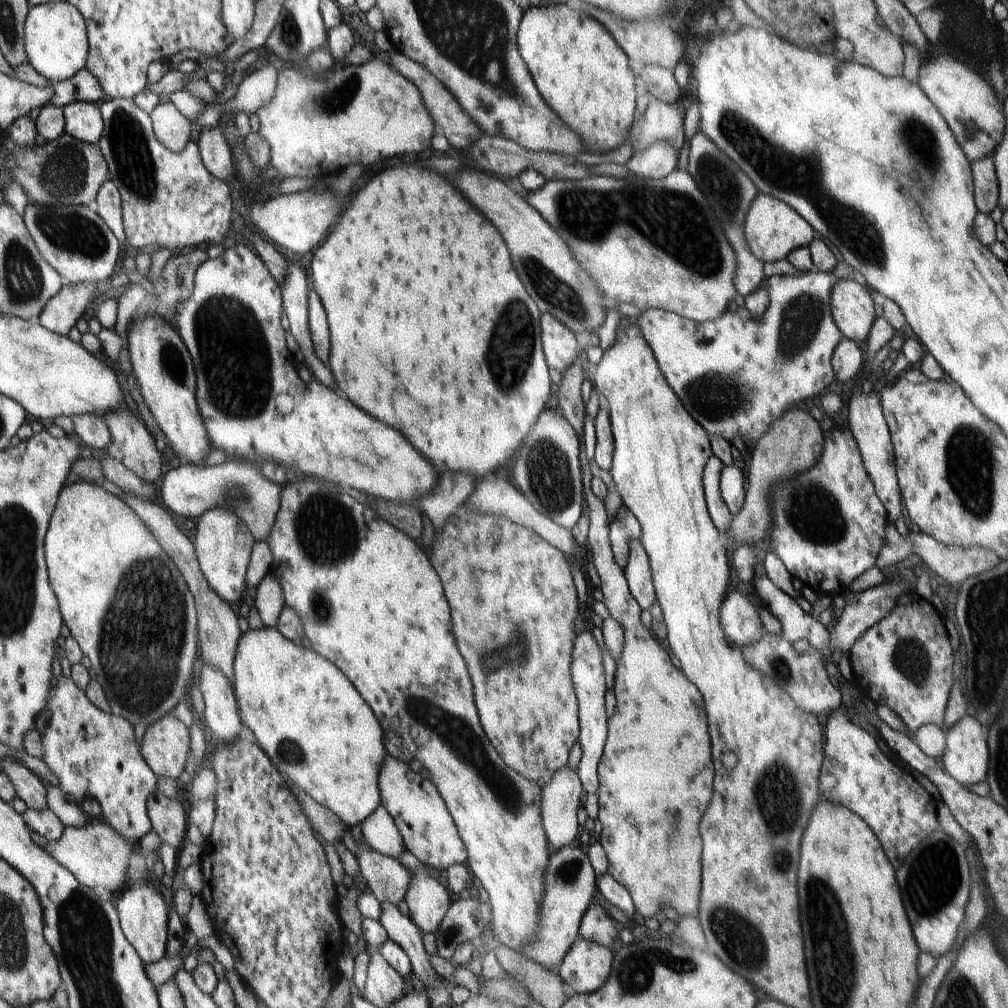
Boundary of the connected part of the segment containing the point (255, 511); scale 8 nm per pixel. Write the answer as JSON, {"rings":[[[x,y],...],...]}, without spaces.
{"rings":[[[222,460],[220,466],[209,467],[185,464],[170,470],[160,486],[159,500],[172,515],[196,518],[212,508],[228,508],[246,524],[254,541],[265,541],[270,536],[276,513],[281,503],[282,485],[265,478],[258,468],[246,460]]]}

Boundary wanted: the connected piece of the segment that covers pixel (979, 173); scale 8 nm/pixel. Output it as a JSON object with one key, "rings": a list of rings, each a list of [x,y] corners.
{"rings":[[[980,158],[971,162],[976,208],[989,214],[998,206],[999,188],[993,158]]]}

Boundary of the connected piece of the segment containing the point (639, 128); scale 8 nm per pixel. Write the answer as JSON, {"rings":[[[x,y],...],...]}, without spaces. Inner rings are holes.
{"rings":[[[678,98],[674,104],[666,104],[656,99],[648,104],[642,117],[635,116],[628,138],[626,138],[627,142],[632,142],[632,137],[638,140],[634,154],[642,152],[656,140],[666,140],[676,150],[682,148],[685,141],[683,124],[686,112],[683,109],[680,110],[680,99]]]}

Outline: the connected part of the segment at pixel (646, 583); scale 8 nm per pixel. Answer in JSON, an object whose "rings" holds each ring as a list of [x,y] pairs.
{"rings":[[[630,540],[630,550],[624,574],[628,588],[634,596],[634,600],[640,604],[640,608],[647,613],[647,609],[656,600],[656,592],[652,582],[652,572],[650,570],[650,558],[638,540]]]}

